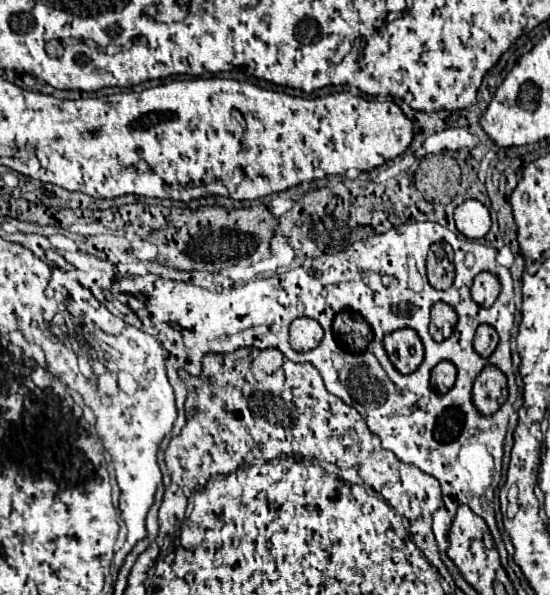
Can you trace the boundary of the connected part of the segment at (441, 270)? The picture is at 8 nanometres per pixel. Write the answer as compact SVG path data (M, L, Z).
M433 244L427 256L427 278L435 290L447 290L453 284L453 248L449 244Z

